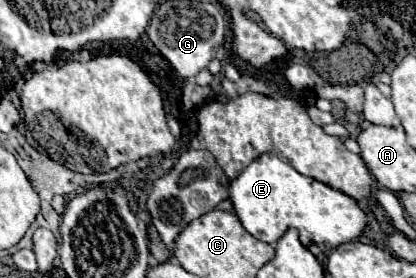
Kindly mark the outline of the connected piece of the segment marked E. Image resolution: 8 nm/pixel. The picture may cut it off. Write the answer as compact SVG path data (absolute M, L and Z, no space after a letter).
M263 153L249 167L241 171L229 185L229 199L243 227L269 245L275 245L283 233L295 227L303 239L303 245L311 243L321 249L335 249L343 243L355 241L367 227L367 215L359 203L339 189L333 189L313 177L297 173L287 161L273 153Z

